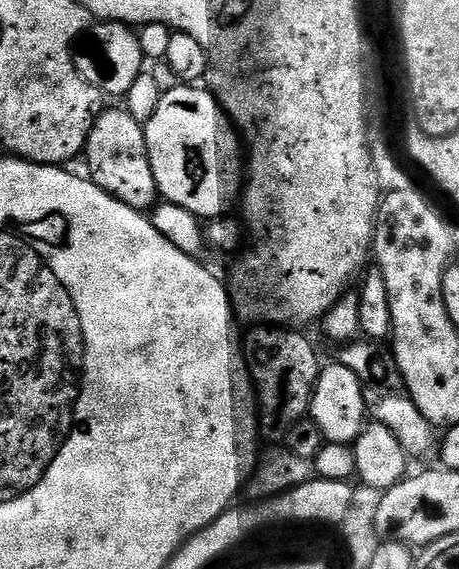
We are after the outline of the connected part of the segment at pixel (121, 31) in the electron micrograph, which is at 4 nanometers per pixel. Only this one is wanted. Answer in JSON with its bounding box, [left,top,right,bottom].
[73,20,147,98]

